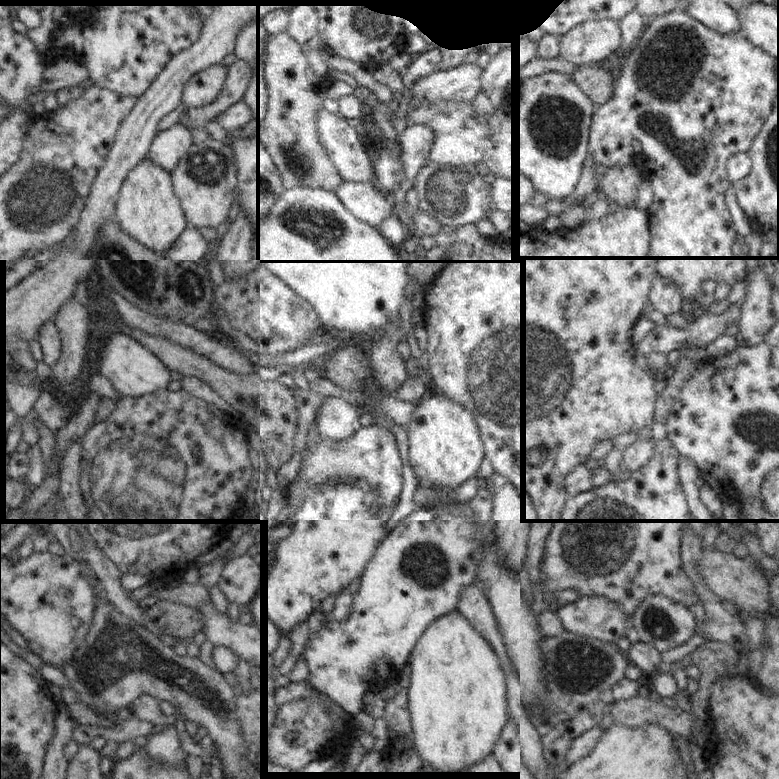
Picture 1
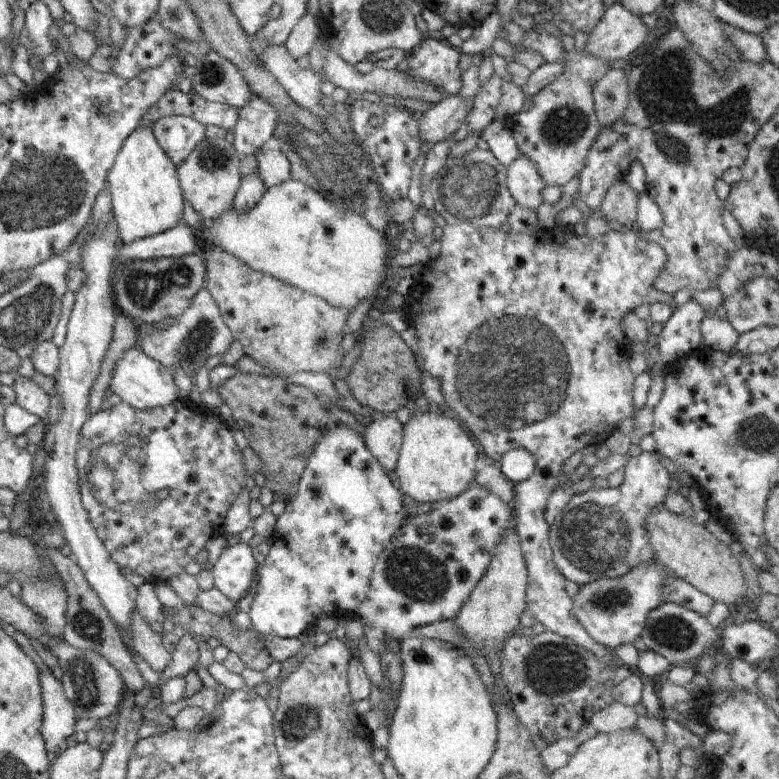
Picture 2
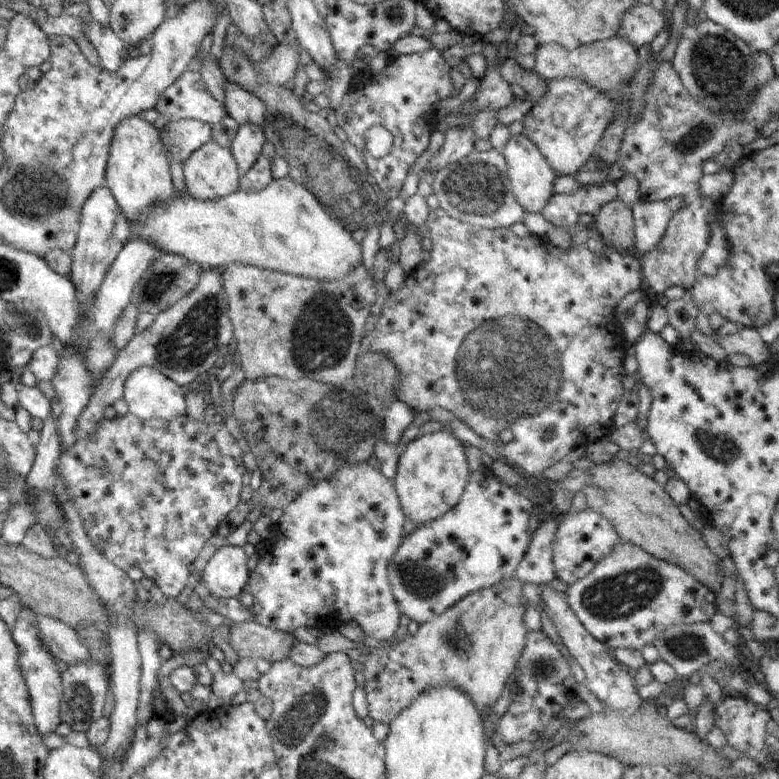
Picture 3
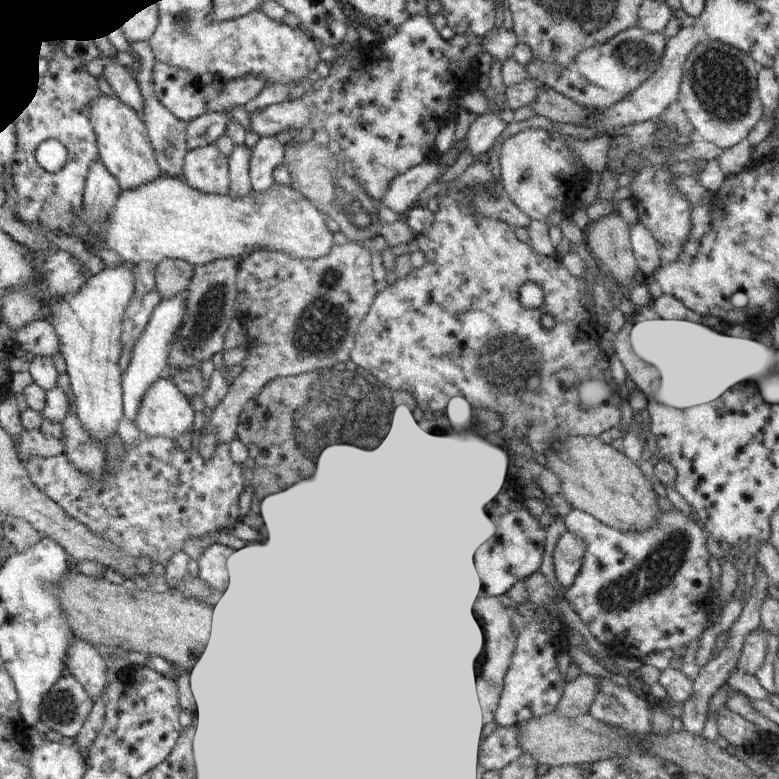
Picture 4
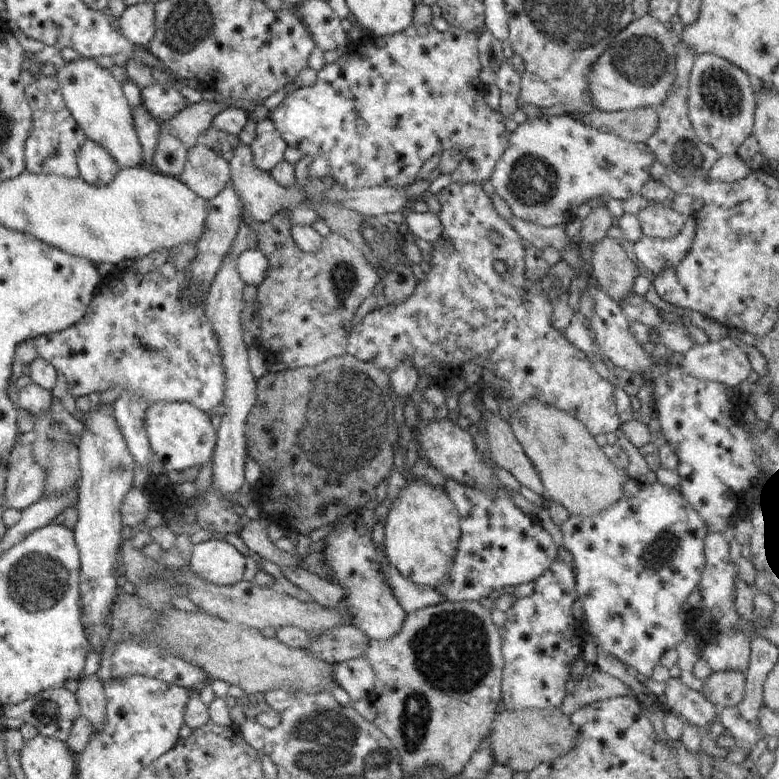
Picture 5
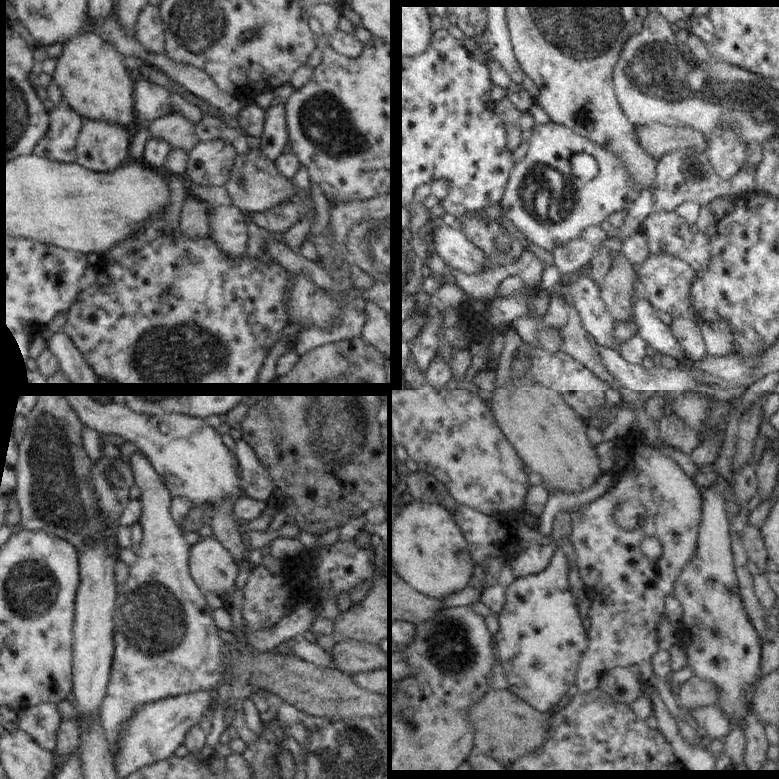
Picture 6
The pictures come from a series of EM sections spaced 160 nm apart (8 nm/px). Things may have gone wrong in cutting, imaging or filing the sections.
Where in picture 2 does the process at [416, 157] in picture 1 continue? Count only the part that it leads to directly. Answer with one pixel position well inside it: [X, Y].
[443, 119]

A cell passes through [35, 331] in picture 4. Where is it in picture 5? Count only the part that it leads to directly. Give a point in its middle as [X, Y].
[147, 335]

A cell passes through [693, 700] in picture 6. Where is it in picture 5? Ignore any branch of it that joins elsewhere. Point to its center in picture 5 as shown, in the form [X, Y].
[727, 688]

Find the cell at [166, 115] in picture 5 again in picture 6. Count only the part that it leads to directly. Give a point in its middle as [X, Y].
[152, 102]

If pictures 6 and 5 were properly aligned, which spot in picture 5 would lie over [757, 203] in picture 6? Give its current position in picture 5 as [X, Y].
[745, 197]

